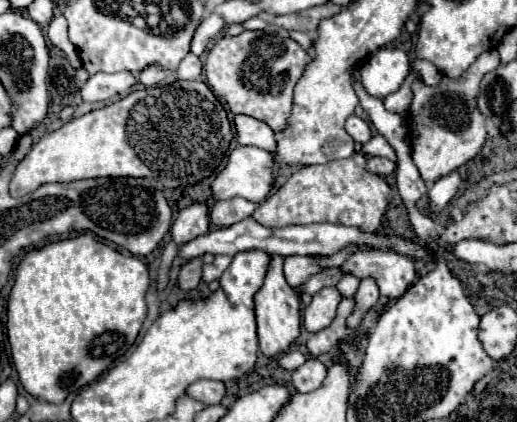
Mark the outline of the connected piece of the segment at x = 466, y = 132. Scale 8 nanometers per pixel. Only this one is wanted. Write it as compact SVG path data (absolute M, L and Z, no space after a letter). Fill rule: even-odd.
M489 49L477 57L477 61L461 75L461 77L443 77L437 85L429 87L421 79L413 81L413 101L411 109L407 113L407 123L415 127L415 135L411 135L411 159L417 165L421 177L425 183L433 183L439 177L449 175L457 167L465 165L469 159L473 159L485 139L487 139L487 127L485 127L485 115L477 107L477 95L479 95L479 83L485 73L497 69L499 65L499 53L497 49Z

